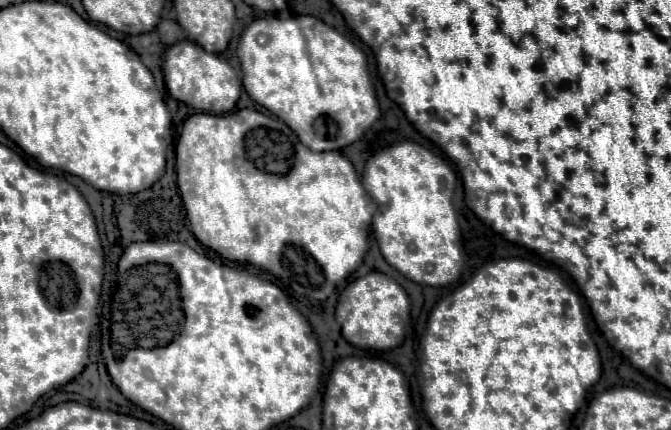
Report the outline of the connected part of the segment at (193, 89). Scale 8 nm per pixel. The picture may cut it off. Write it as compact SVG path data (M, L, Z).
M179 41L167 49L163 61L163 75L167 91L173 99L203 113L231 113L241 95L241 79L235 75L231 65L213 53L205 53L205 49L191 41Z

